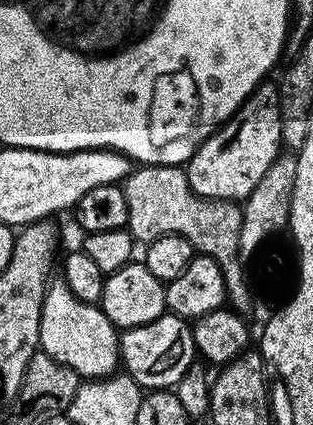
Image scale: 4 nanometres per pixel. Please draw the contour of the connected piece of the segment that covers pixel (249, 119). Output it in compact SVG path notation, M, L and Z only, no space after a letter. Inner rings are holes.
M271 81L260 83L258 89L235 110L234 116L202 141L204 143L192 153L191 160L185 163L193 193L230 203L247 199L284 146L278 86Z

